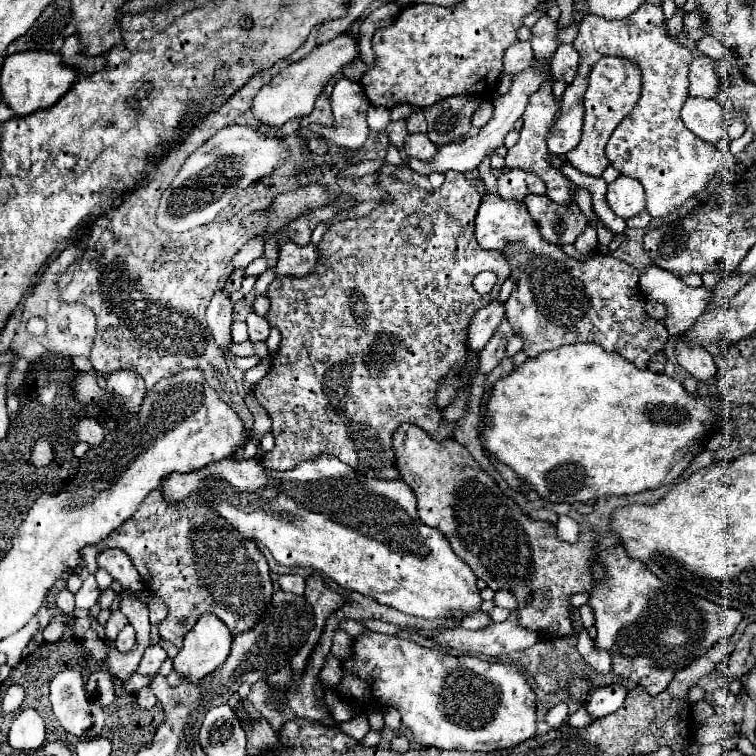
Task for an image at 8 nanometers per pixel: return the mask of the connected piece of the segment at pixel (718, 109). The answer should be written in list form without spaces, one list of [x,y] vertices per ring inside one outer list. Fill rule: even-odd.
[[[687,98],[681,108],[681,120],[703,142],[715,146],[727,132],[727,122],[745,122],[747,112],[735,104],[721,104],[719,100]]]

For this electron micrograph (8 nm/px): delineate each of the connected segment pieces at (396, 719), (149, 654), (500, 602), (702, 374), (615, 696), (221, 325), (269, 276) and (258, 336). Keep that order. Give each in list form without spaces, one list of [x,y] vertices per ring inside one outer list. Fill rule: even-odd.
[[[395,708],[385,710],[385,728],[395,732],[395,734],[401,730],[401,716],[399,716],[399,712]]]
[[[149,646],[141,658],[141,664],[139,664],[139,674],[141,676],[153,676],[159,672],[161,664],[165,662],[167,658],[167,652],[161,648],[161,646]]]
[[[499,590],[495,594],[493,602],[495,602],[495,606],[503,606],[503,608],[509,608],[509,610],[517,608],[517,600],[515,600],[515,596],[509,590]]]
[[[681,338],[677,340],[677,362],[695,378],[695,380],[711,380],[717,376],[717,364],[707,350],[687,348]]]
[[[613,684],[613,688],[611,686],[599,688],[585,702],[585,710],[591,714],[591,718],[603,718],[621,708],[625,694],[627,690],[621,684]]]
[[[215,292],[213,302],[207,308],[207,322],[213,332],[215,344],[223,352],[231,346],[231,312],[233,312],[233,302],[223,292]]]
[[[271,268],[271,270],[265,270],[265,272],[257,278],[257,284],[255,284],[255,296],[263,294],[263,292],[267,290],[267,286],[269,286],[273,280],[275,280],[275,270],[273,270],[273,268]]]
[[[251,312],[247,316],[247,326],[249,326],[249,338],[253,342],[257,342],[257,340],[265,342],[267,340],[267,336],[269,336],[269,324],[267,324],[267,320],[263,316]]]

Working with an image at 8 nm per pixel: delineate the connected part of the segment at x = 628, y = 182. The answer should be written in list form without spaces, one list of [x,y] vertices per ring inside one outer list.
[[[619,174],[615,182],[607,186],[607,202],[611,210],[621,218],[631,218],[645,208],[645,194],[637,178]]]

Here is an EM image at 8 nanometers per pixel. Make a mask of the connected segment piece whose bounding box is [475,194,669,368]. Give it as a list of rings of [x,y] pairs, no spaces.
[[[485,194],[475,218],[475,238],[481,248],[499,250],[511,264],[511,278],[515,280],[515,288],[505,302],[505,316],[513,332],[523,338],[523,350],[529,358],[545,350],[555,350],[563,344],[595,342],[607,352],[621,354],[637,368],[645,368],[651,356],[665,346],[669,332],[663,322],[651,318],[645,312],[645,298],[639,290],[639,272],[631,264],[611,256],[595,254],[589,260],[567,256],[559,246],[549,244],[541,238],[537,224],[523,202],[509,202],[497,194]]]

